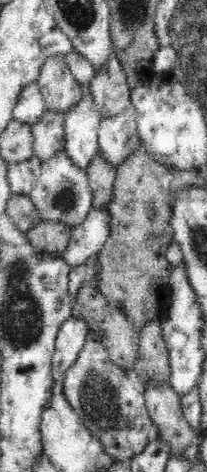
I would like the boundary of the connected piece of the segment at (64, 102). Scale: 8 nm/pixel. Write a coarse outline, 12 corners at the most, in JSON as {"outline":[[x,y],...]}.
{"outline":[[60,53],[44,61],[36,81],[46,108],[64,114],[82,98]]}

